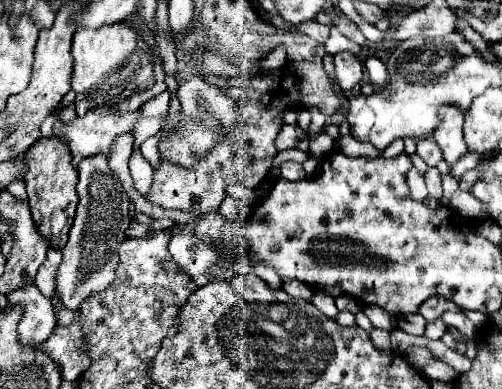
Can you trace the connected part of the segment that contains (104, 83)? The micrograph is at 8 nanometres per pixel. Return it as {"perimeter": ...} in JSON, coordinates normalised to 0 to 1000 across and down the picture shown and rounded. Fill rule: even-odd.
{"perimeter":[[[249,59],[205,64],[197,75],[153,75],[145,90],[145,234],[153,239],[153,296],[165,301],[177,275],[209,270],[269,285],[281,265],[329,234],[325,167],[309,131]]]}

